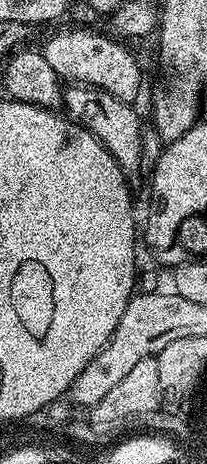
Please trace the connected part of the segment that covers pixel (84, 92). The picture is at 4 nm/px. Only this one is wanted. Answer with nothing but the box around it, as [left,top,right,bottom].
[62,84,144,176]

